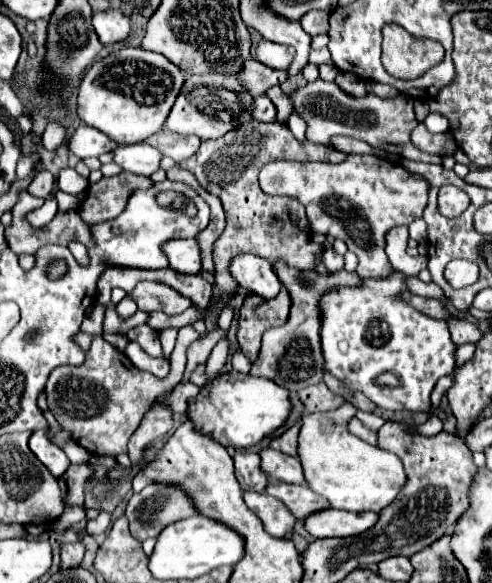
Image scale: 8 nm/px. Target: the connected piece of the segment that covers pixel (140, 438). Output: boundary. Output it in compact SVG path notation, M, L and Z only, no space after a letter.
M162 407L150 409L144 415L140 427L136 429L136 433L132 435L132 439L128 443L128 455L132 459L132 465L140 465L146 445L150 441L162 437L170 429L172 429L172 413L168 409L162 409Z

